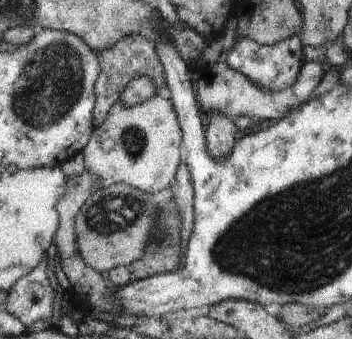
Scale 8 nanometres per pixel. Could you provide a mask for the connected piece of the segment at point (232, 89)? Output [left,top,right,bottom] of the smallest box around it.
[196,61,324,120]

